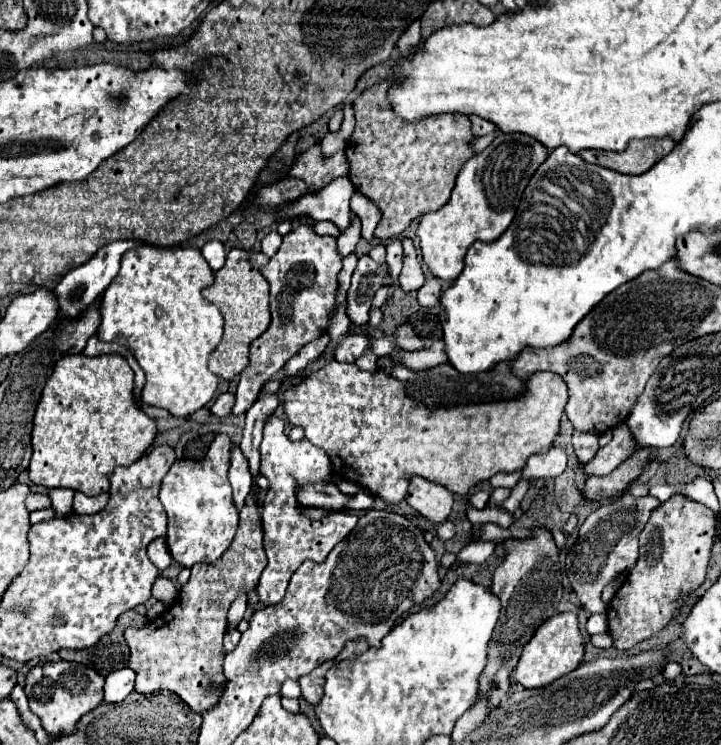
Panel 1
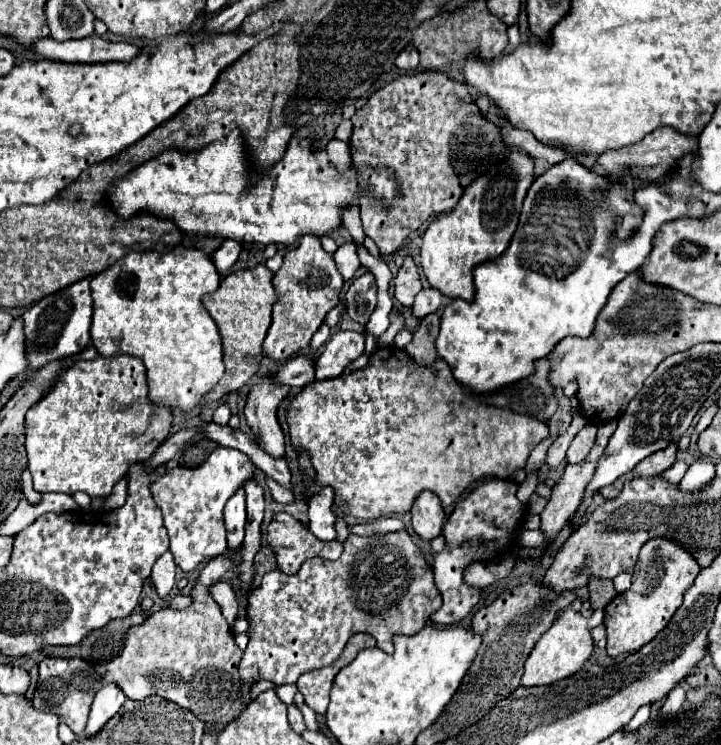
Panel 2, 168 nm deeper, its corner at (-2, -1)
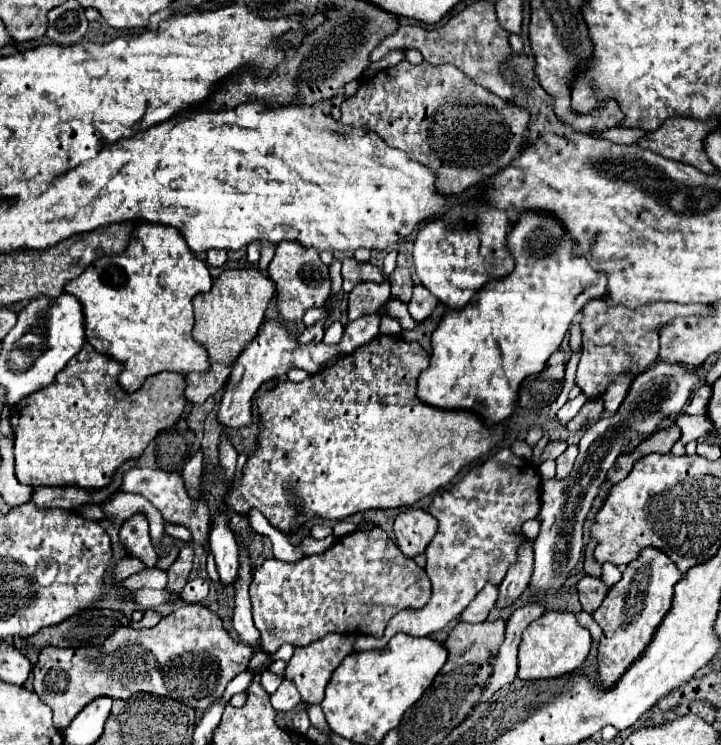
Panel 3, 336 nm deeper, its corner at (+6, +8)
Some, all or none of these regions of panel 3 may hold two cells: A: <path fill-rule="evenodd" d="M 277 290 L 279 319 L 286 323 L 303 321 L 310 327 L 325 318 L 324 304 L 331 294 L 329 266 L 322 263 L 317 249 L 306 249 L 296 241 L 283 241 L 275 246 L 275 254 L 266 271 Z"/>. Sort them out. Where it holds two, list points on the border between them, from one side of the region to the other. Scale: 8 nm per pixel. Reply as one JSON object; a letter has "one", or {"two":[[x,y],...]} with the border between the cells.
{"A":{"two":[[323,308],[308,308],[302,315],[301,320]]}}

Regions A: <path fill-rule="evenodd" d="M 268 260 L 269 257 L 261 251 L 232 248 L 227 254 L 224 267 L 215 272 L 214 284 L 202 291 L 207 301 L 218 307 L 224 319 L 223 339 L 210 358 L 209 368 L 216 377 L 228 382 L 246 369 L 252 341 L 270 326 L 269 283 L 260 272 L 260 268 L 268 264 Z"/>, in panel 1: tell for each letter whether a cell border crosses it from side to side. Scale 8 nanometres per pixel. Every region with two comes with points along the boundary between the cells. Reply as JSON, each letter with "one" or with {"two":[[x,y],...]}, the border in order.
{"A":"one"}

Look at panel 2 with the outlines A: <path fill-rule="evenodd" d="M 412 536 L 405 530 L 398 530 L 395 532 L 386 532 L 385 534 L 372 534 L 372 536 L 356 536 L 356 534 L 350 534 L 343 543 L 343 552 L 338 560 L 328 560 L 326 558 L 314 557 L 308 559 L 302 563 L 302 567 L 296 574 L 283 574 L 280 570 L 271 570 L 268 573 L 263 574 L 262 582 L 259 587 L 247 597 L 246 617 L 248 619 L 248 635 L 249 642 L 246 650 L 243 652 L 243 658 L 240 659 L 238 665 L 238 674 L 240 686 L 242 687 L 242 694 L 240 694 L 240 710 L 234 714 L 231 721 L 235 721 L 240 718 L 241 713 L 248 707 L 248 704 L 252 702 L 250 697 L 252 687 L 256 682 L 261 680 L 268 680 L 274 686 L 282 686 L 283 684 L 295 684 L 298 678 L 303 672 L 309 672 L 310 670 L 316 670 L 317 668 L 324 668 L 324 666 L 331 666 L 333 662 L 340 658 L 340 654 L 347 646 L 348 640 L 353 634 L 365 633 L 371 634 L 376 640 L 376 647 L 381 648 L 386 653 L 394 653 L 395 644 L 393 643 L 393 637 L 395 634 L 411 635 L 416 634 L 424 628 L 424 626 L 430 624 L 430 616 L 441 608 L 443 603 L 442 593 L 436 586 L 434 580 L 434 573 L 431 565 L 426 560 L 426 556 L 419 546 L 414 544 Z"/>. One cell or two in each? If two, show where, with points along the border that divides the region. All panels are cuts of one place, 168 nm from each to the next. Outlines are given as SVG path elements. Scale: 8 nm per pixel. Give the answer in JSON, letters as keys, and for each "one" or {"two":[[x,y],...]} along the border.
{"A":"one"}

